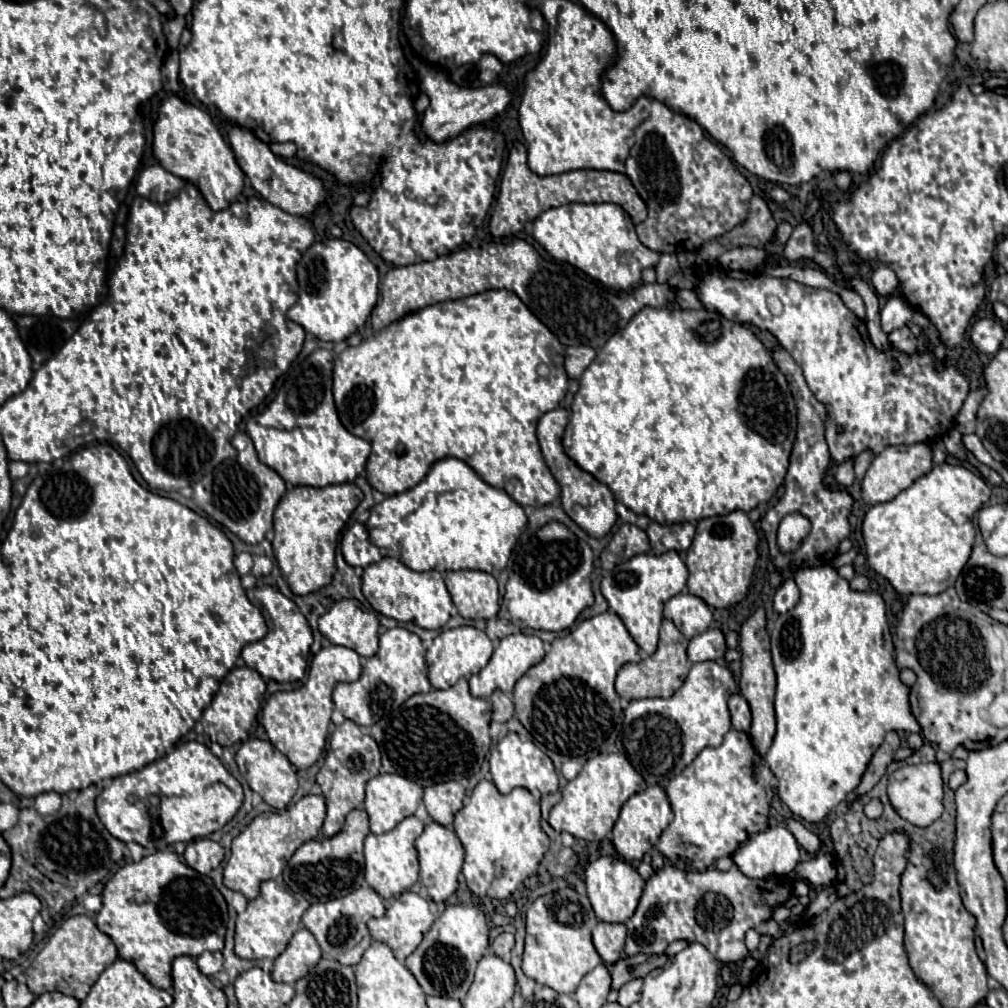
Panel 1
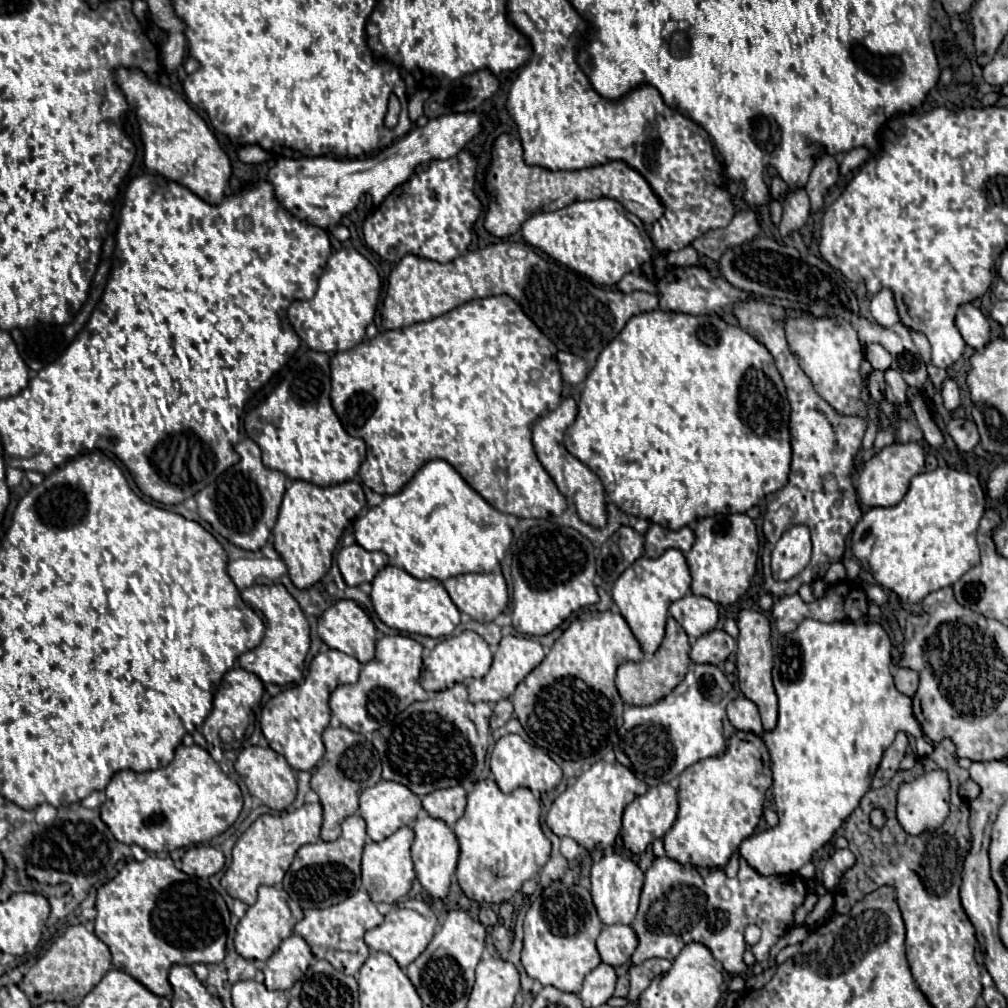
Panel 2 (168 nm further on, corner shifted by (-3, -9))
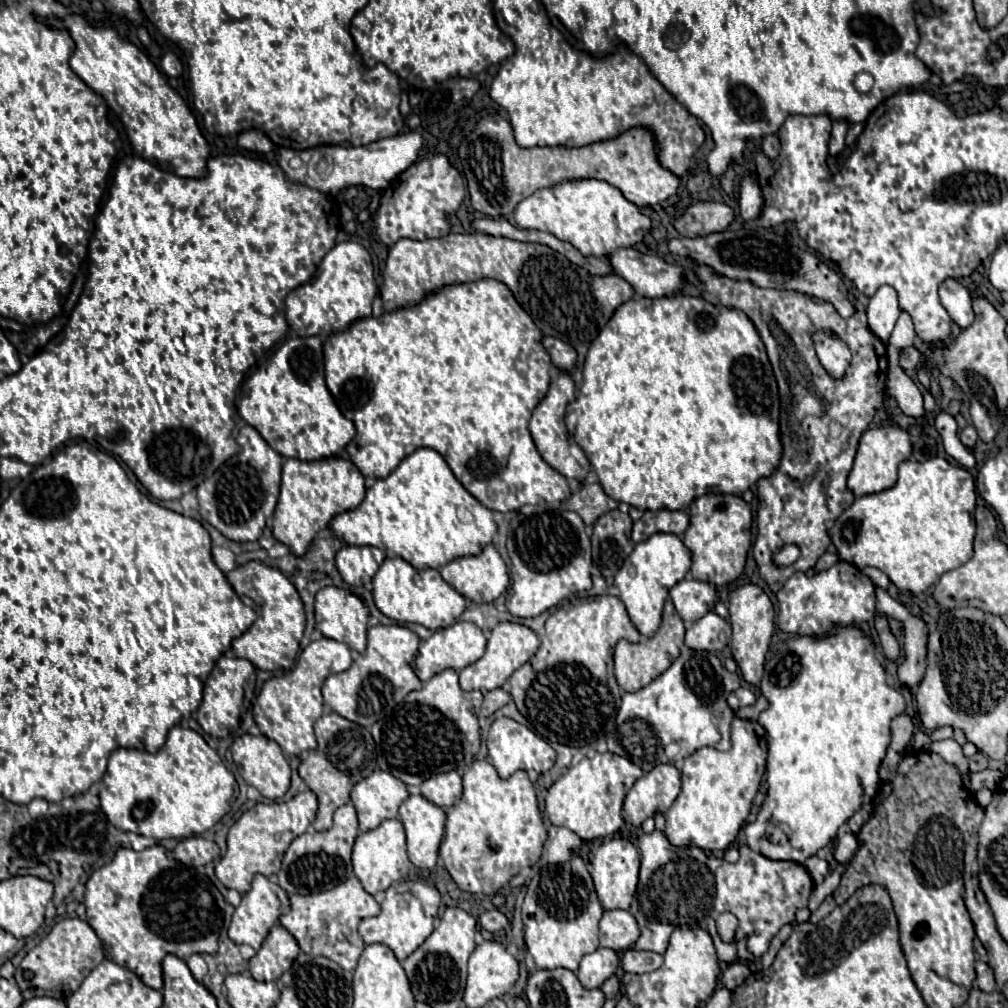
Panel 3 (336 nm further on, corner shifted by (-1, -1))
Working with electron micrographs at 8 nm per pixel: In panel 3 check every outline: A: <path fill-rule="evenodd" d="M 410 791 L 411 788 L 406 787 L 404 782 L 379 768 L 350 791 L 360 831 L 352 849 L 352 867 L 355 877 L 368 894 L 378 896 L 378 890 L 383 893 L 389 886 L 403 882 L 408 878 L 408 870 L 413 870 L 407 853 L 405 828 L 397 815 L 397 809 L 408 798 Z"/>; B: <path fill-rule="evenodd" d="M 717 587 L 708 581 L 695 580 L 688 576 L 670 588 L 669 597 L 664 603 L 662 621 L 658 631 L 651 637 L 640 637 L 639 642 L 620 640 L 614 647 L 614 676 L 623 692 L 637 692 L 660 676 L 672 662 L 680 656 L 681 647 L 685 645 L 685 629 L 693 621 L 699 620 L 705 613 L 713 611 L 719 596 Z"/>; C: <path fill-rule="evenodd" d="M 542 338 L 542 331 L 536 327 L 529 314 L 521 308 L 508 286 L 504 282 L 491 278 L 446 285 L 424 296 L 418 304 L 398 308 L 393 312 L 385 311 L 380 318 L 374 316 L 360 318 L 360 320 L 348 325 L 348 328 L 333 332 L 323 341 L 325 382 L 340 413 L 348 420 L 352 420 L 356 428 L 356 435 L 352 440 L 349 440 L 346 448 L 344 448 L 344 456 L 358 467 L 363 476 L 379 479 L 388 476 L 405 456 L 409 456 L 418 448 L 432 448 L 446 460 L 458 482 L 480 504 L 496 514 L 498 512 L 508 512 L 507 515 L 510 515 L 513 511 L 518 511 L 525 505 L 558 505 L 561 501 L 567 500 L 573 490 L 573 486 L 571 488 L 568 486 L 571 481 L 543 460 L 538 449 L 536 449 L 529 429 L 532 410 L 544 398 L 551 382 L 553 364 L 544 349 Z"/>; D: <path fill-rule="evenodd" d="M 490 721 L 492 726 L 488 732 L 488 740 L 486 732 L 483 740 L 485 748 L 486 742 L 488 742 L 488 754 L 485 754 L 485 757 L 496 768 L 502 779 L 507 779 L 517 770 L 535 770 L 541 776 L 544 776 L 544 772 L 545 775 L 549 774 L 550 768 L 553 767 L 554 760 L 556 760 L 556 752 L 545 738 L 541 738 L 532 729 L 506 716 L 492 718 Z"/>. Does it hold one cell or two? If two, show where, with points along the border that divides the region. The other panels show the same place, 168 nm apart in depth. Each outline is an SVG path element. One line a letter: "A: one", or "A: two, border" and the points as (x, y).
A: two, border (397, 818), (384, 819), (375, 827), (360, 832)
B: two, border (670, 596), (675, 610), (686, 625)
C: one
D: one

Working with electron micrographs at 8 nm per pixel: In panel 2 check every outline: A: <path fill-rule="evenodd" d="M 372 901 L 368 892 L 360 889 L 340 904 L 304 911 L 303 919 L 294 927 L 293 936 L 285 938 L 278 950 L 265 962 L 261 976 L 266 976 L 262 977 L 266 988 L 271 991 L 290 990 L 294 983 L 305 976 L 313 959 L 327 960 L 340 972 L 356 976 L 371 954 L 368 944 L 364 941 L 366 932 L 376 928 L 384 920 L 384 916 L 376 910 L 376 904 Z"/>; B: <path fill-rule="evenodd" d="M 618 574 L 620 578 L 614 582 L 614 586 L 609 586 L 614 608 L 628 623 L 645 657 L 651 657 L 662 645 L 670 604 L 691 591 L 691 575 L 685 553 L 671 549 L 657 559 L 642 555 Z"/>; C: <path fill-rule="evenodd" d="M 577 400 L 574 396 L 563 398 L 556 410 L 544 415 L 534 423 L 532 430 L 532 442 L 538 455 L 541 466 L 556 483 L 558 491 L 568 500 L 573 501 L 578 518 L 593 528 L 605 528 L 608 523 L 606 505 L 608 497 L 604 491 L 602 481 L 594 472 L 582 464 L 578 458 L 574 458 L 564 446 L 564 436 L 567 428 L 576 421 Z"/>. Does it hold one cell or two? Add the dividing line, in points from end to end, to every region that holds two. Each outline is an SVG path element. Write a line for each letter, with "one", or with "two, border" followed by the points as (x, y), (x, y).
A: two, border (294, 933), (297, 933), (307, 943), (311, 954), (315, 958)
B: one
C: one

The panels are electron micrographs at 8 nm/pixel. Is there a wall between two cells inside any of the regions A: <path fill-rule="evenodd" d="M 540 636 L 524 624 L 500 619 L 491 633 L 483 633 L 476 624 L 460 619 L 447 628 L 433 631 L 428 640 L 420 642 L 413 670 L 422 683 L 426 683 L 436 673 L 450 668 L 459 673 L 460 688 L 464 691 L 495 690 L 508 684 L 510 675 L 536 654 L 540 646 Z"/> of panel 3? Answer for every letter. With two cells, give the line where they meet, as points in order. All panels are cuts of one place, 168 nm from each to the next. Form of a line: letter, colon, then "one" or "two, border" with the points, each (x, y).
A: two, border (487, 635), (483, 654), (472, 663), (465, 665), (457, 671)

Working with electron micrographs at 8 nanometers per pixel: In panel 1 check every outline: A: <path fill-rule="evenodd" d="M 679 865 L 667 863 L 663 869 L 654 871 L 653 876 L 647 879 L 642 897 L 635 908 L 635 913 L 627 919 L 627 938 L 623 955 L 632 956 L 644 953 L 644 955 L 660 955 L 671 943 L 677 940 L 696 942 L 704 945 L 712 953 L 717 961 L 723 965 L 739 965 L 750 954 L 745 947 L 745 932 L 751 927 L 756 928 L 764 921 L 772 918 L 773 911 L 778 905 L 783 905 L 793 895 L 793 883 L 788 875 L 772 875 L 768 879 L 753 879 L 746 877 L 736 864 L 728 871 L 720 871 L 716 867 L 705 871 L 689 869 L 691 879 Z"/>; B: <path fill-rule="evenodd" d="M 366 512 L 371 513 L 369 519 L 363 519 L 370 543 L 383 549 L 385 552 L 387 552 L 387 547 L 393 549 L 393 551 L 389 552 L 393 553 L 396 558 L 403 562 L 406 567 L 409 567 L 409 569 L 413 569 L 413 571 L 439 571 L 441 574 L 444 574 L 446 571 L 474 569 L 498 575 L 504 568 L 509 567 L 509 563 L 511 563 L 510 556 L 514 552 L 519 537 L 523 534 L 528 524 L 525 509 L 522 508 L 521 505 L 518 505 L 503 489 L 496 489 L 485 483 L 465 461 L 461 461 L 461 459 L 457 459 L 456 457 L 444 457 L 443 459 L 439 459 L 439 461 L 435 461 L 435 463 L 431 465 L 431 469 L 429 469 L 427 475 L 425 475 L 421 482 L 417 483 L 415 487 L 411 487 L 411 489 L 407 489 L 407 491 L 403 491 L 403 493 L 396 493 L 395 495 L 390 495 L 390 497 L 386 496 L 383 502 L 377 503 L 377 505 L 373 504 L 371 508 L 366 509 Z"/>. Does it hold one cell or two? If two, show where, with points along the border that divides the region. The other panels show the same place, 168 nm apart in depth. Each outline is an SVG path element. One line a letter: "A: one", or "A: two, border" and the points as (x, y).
A: one
B: one

